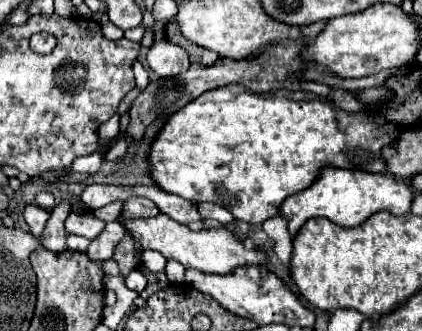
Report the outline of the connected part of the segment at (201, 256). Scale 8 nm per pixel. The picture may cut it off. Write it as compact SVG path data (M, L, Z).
M160 213L156 217L150 219L126 219L126 217L118 217L118 221L122 223L122 227L126 229L126 233L138 241L142 245L142 249L154 249L158 253L162 253L166 259L176 259L178 263L182 263L186 269L198 269L202 273L218 273L218 275L226 275L232 269L246 265L246 263L254 263L254 265L262 265L266 261L266 255L262 251L256 249L246 249L228 229L220 227L220 229L202 229L202 231L192 231L188 225L182 225L174 219L170 219L168 215Z

